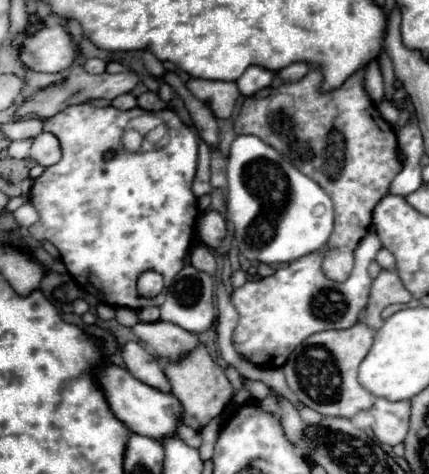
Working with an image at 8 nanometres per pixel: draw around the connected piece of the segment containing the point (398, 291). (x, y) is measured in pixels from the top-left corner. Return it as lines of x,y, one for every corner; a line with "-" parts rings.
384,271
374,279
372,285
372,293
370,293
370,301
366,307
366,323
370,327
380,327
382,325
382,309
392,305
392,303
408,303
412,297
406,291
406,287
402,285
400,277
396,271

